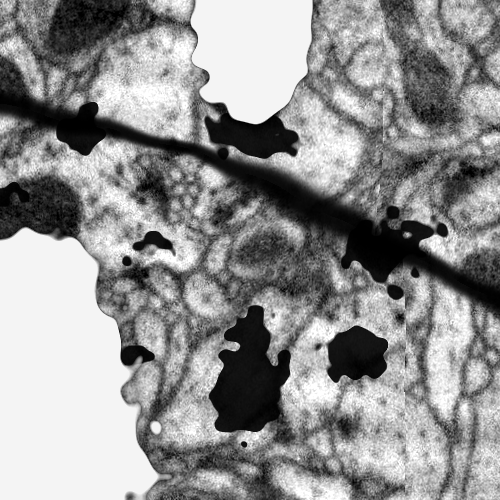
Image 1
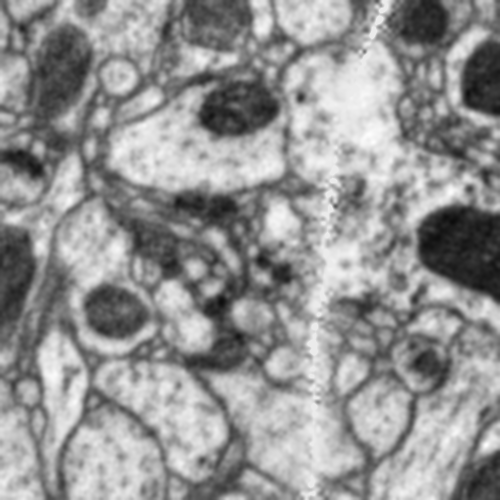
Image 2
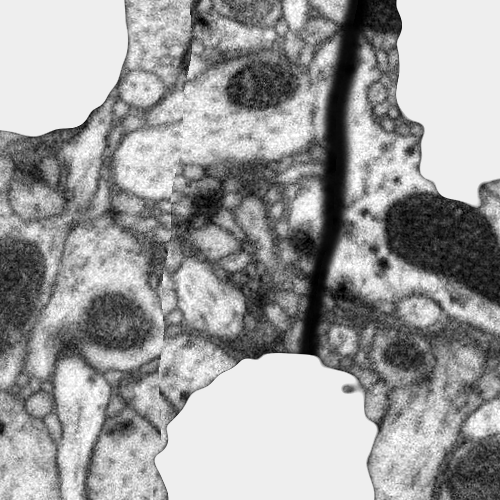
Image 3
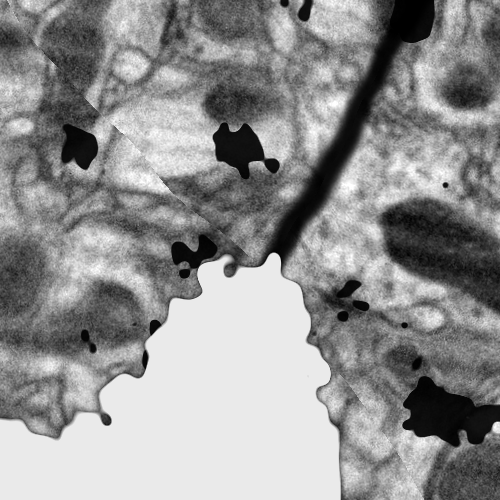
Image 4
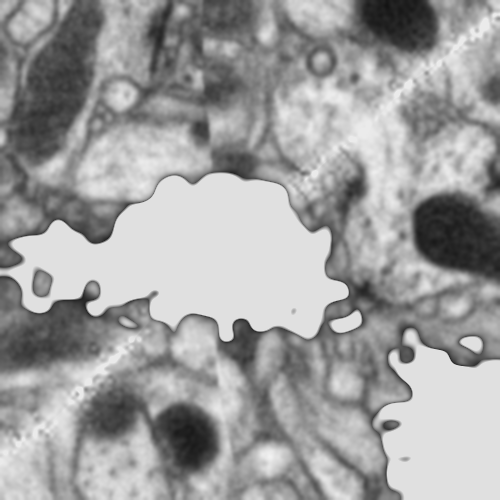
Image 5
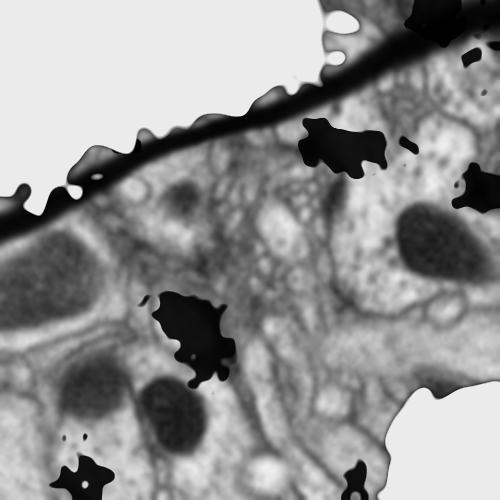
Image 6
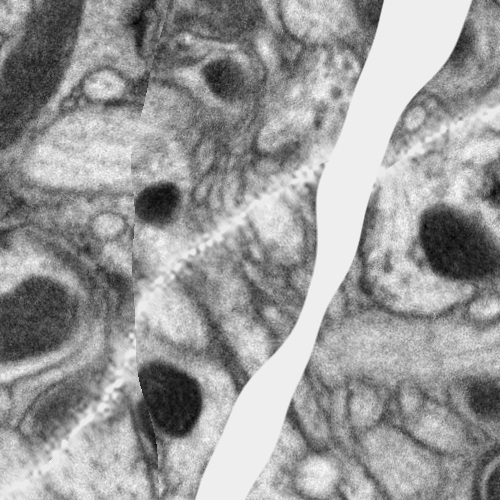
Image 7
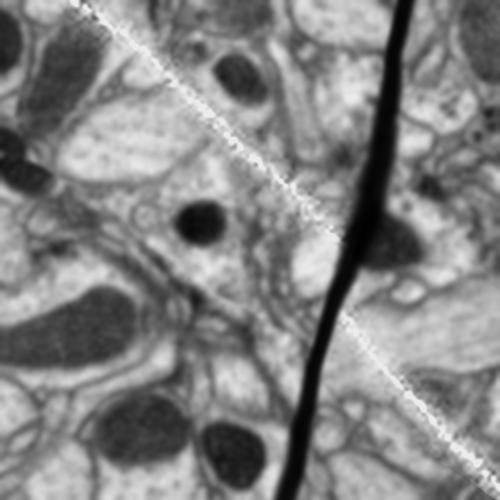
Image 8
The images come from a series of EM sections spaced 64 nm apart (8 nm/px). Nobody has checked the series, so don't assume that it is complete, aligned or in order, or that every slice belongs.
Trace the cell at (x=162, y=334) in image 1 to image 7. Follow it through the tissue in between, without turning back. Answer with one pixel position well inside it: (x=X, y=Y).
(x=366, y=408)

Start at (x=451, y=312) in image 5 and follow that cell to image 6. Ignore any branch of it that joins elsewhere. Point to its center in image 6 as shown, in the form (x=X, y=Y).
(x=444, y=310)

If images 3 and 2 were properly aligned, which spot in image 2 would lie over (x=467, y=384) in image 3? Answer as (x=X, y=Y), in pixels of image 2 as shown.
(x=486, y=395)

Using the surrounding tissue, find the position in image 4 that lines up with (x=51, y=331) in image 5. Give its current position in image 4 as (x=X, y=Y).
(x=77, y=321)

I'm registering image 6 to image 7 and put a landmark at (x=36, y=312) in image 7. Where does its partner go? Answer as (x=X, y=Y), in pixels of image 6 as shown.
(x=50, y=273)

